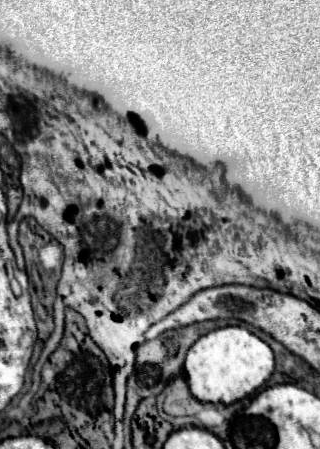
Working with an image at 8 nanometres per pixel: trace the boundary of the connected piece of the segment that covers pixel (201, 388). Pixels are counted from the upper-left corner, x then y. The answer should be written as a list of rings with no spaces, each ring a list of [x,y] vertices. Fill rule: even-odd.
[[[222,327],[202,335],[188,351],[184,373],[190,393],[198,401],[208,403],[236,403],[258,391],[274,371],[274,353],[260,337],[246,327]]]

